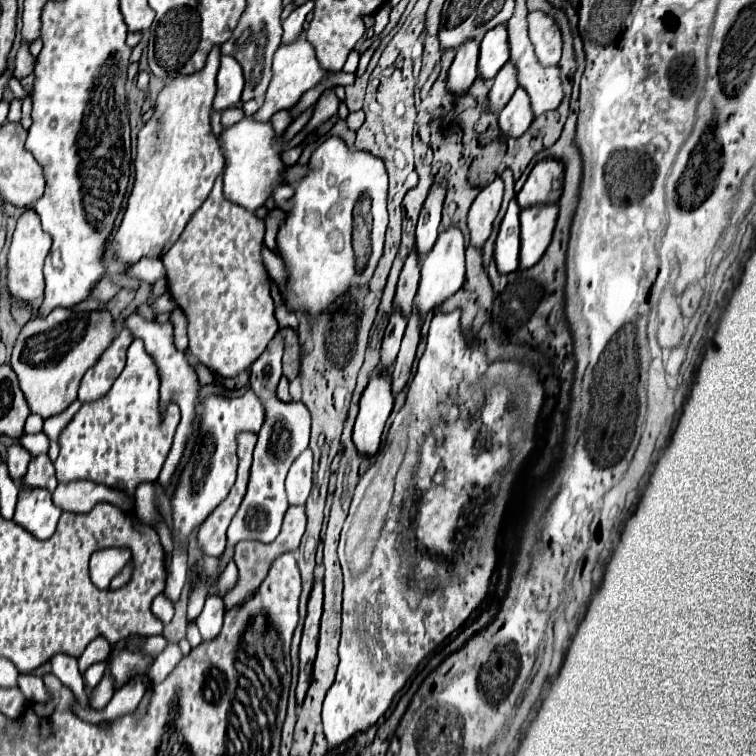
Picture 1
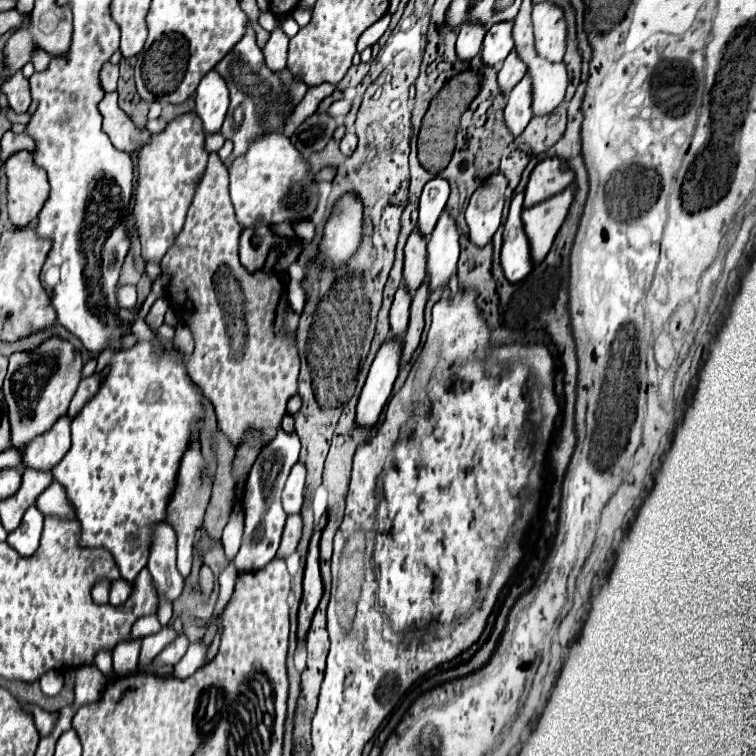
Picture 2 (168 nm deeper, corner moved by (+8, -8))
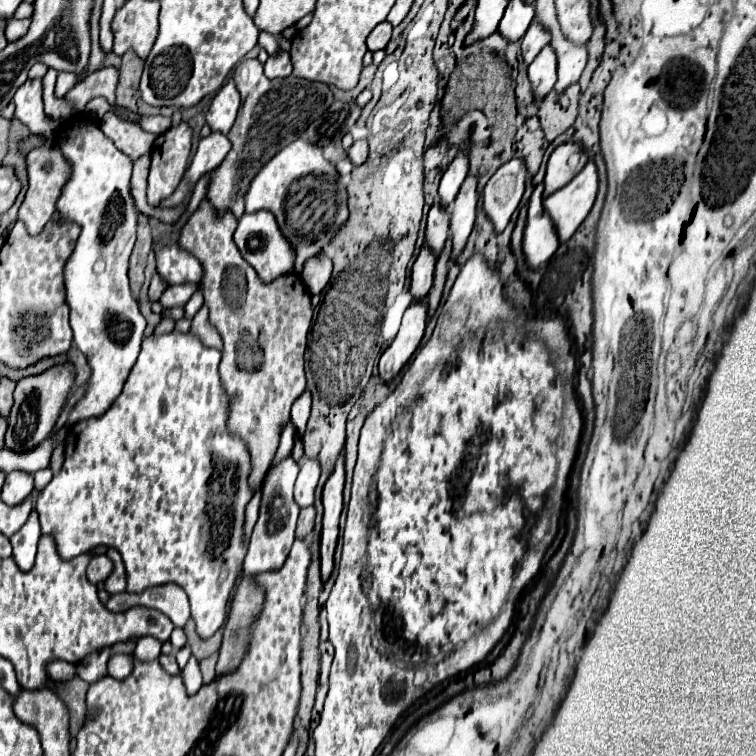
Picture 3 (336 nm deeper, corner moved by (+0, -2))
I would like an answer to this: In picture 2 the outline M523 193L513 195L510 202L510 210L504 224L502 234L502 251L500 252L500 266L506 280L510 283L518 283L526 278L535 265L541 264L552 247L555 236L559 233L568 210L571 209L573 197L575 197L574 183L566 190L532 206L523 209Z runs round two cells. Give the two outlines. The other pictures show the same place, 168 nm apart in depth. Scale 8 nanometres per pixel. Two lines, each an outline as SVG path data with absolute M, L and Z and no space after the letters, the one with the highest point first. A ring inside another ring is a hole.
M574 183L566 190L521 213L533 265L541 264L559 233L575 197Z
M523 193L513 195L510 210L504 224L502 234L502 251L500 252L500 266L506 280L518 283L526 278L534 265L529 252L529 243L524 233L521 219L523 212Z

